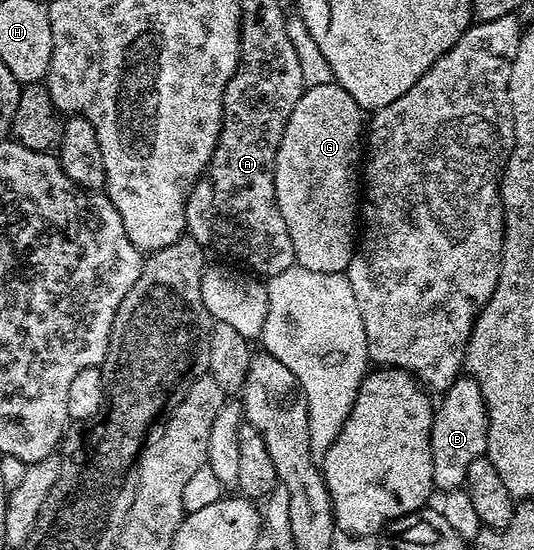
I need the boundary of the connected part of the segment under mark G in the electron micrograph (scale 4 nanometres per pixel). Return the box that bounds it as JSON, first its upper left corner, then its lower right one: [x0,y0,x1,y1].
[273,81,363,273]

